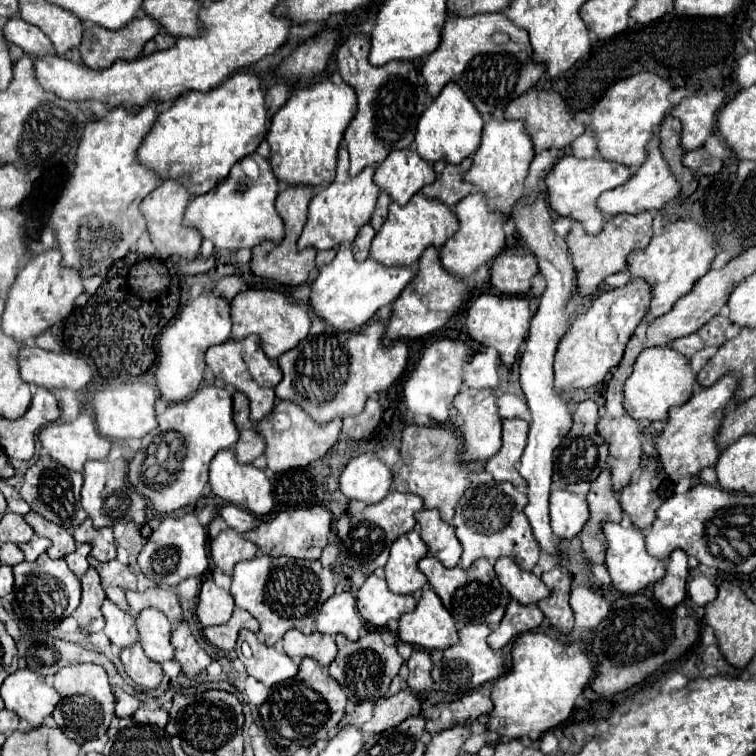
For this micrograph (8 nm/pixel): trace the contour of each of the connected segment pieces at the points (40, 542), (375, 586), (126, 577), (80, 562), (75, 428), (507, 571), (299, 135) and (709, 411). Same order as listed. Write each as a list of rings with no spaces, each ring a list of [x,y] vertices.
[[[33,536],[33,540],[29,540],[29,542],[25,542],[25,544],[19,544],[19,548],[23,550],[25,560],[33,562],[33,560],[37,560],[39,554],[43,554],[43,552],[49,548],[49,540],[39,538],[39,536]]]
[[[375,574],[367,576],[357,592],[357,610],[371,626],[385,626],[389,620],[397,620],[401,614],[411,612],[415,604],[417,600],[413,596],[393,594],[387,582]]]
[[[89,556],[89,564],[99,572],[101,586],[103,586],[105,594],[109,596],[109,600],[113,600],[121,610],[129,612],[125,592],[127,590],[137,590],[135,574],[125,564],[121,564],[119,560],[111,560],[111,562],[101,564],[93,556]]]
[[[79,544],[77,550],[75,550],[73,554],[65,556],[65,562],[67,562],[69,570],[71,570],[75,576],[81,576],[81,574],[89,568],[89,564],[87,564],[87,556],[89,556],[89,552],[91,552],[89,544]]]
[[[91,412],[65,424],[49,424],[39,432],[47,454],[69,470],[83,472],[87,460],[101,460],[109,454],[111,440],[99,436]]]
[[[499,558],[495,562],[495,572],[511,598],[519,600],[521,604],[537,604],[549,596],[547,586],[533,572],[521,570],[511,558]]]
[[[325,78],[311,86],[293,90],[285,106],[273,116],[267,132],[267,142],[271,146],[269,164],[279,182],[287,186],[327,188],[335,180],[337,150],[355,112],[357,98],[353,88],[347,84],[335,86],[329,78]]]
[[[727,374],[711,388],[697,390],[689,402],[681,404],[681,408],[673,408],[673,412],[669,412],[669,420],[665,420],[661,434],[655,438],[655,448],[659,452],[659,462],[665,470],[665,474],[675,484],[685,476],[689,476],[689,478],[697,476],[707,466],[715,466],[715,462],[719,458],[719,448],[715,444],[715,436],[717,436],[717,430],[725,416],[725,410],[729,408],[731,400],[733,400],[737,382],[739,382],[737,376]]]

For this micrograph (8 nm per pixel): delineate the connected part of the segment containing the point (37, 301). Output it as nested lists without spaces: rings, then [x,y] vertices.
[[[47,250],[39,256],[33,256],[27,266],[17,274],[9,296],[5,300],[5,312],[3,312],[3,332],[11,336],[17,342],[33,340],[41,332],[49,330],[53,324],[67,318],[73,308],[75,300],[83,294],[83,280],[75,268],[63,268],[61,266],[61,252]]]

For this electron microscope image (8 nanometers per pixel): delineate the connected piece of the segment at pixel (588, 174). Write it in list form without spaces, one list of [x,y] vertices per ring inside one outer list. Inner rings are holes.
[[[563,156],[545,174],[547,200],[549,200],[549,206],[555,214],[579,220],[583,224],[585,232],[597,234],[597,232],[601,232],[601,228],[605,224],[603,214],[595,206],[599,194],[625,184],[629,176],[631,176],[631,170],[625,168],[623,164],[617,164],[617,162],[607,162],[607,160],[601,160],[601,158],[581,160],[581,158],[575,158],[575,156]]]

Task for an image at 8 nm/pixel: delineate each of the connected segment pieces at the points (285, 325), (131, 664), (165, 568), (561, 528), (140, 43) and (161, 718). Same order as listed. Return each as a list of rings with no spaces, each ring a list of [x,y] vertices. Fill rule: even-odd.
[[[245,290],[239,292],[233,302],[231,302],[231,320],[233,320],[233,340],[243,340],[249,334],[257,334],[261,338],[261,346],[263,352],[275,360],[279,358],[283,352],[295,348],[309,332],[311,320],[309,320],[309,312],[303,306],[293,304],[291,300],[287,300],[281,292],[273,292],[273,290]]]
[[[135,644],[135,646],[129,646],[121,652],[121,662],[125,666],[125,674],[139,686],[143,688],[157,688],[161,684],[161,678],[163,678],[163,672],[161,672],[161,666],[157,662],[151,662],[141,644]]]
[[[193,512],[185,514],[183,518],[167,518],[143,546],[139,554],[139,568],[145,574],[145,578],[149,578],[155,586],[177,586],[181,580],[201,576],[209,568],[205,544],[207,544],[207,528],[199,524]],[[193,538],[195,544],[191,544]]]
[[[553,490],[549,500],[551,500],[553,534],[557,538],[575,538],[589,520],[587,502],[577,494],[565,490]]]
[[[145,16],[133,20],[119,30],[107,30],[101,26],[91,26],[83,32],[83,42],[79,46],[81,62],[93,70],[109,68],[115,60],[135,60],[147,40],[159,32],[159,24]]]
[[[145,704],[139,706],[139,710],[135,712],[133,718],[137,722],[141,722],[141,724],[155,724],[159,728],[165,728],[167,722],[169,722],[169,714],[165,710],[161,710],[161,708],[149,708]]]

